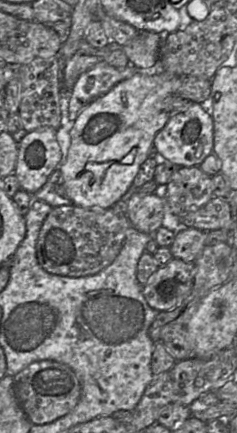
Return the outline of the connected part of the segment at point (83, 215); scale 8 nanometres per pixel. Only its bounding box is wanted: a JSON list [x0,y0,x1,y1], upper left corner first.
[36,205,132,277]

